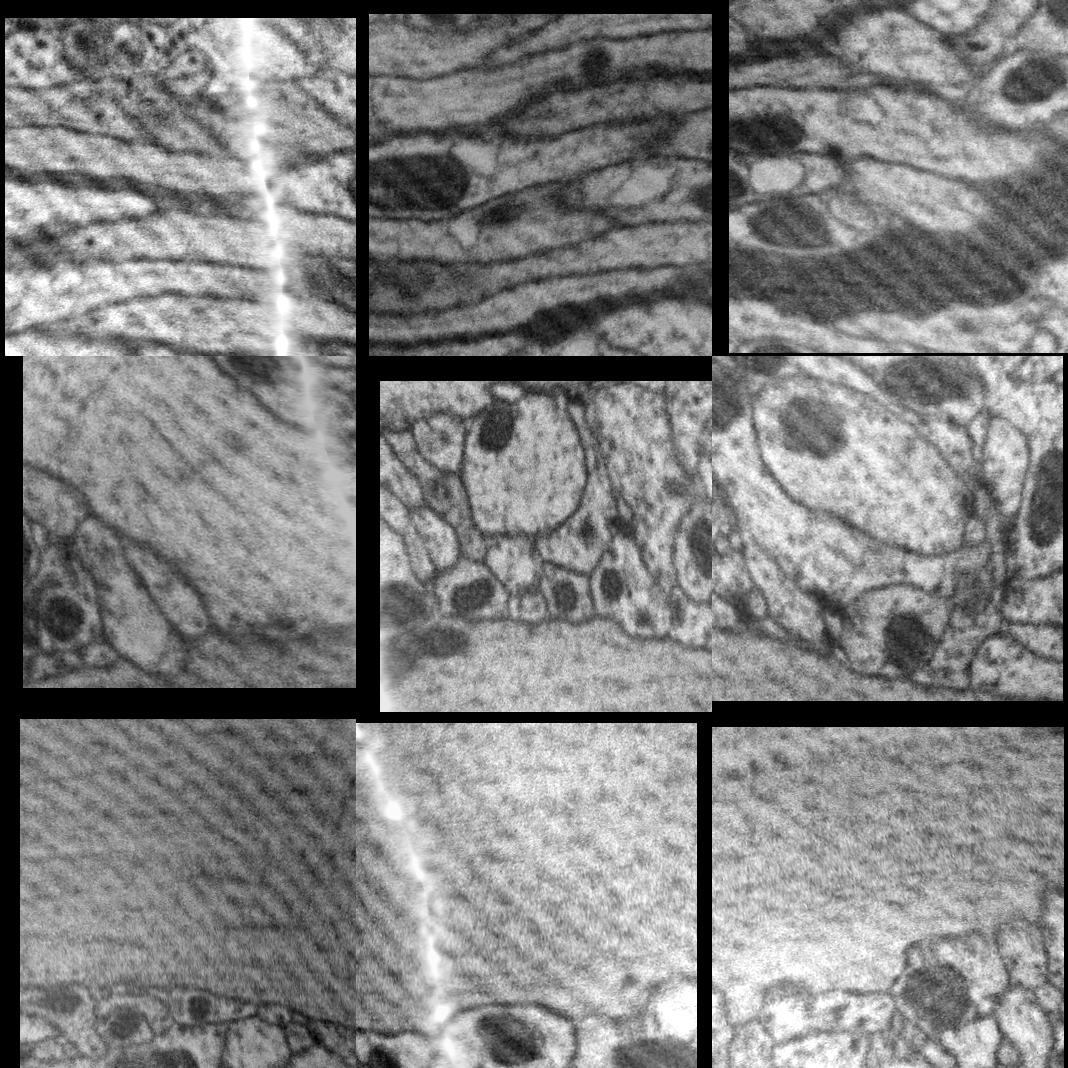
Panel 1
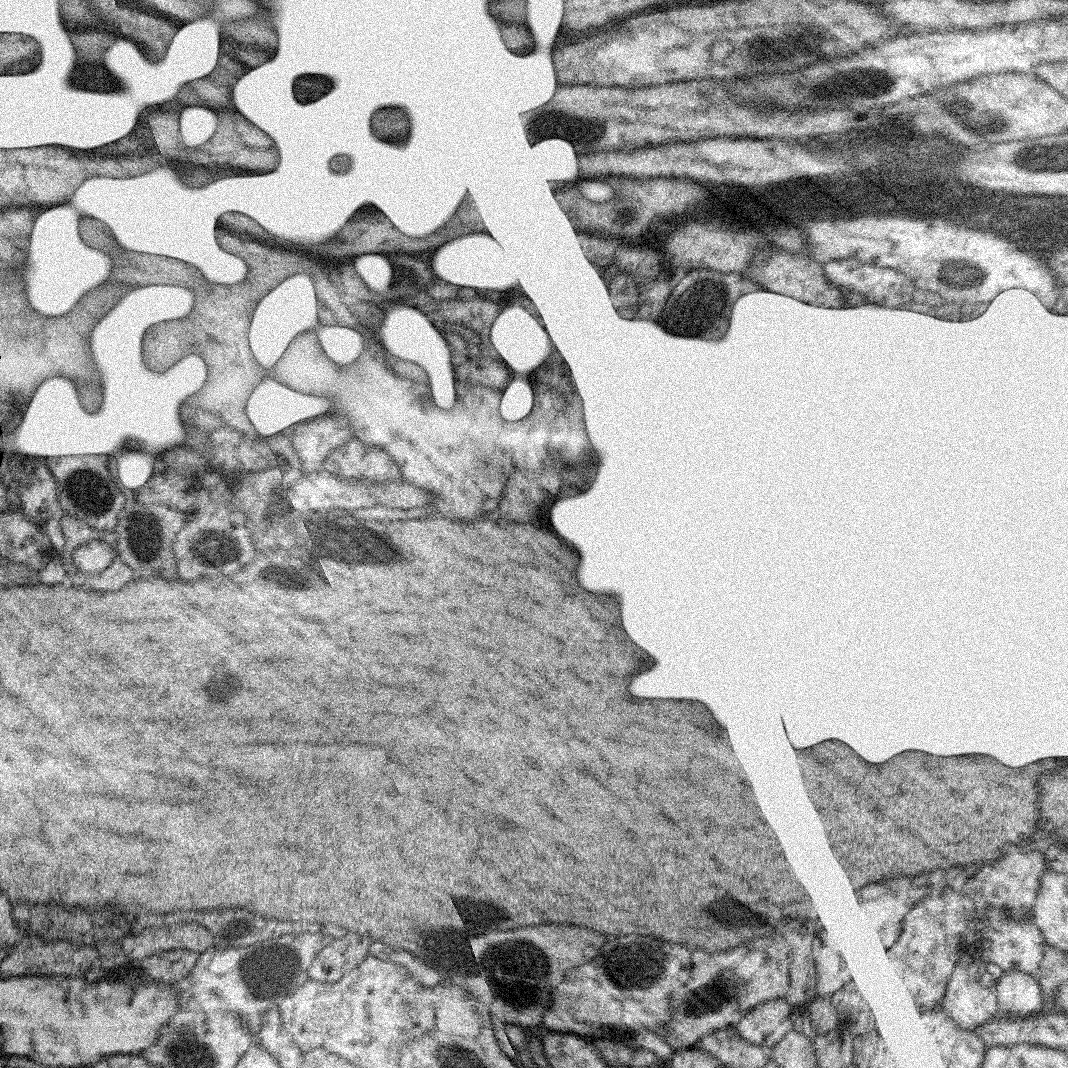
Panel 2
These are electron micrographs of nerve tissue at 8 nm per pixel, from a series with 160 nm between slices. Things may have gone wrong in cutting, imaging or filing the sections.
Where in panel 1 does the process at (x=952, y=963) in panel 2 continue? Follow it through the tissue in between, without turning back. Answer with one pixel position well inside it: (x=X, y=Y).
(x=831, y=1063)

